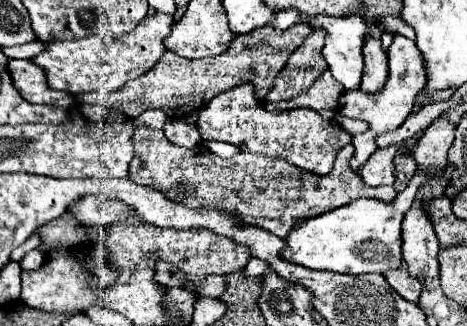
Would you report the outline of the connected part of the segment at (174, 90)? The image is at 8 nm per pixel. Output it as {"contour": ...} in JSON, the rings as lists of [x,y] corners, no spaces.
{"contour":[[[262,26],[262,30],[252,30],[250,34],[236,36],[230,44],[230,48],[214,58],[200,58],[200,60],[188,60],[180,58],[174,52],[166,52],[154,70],[148,70],[136,80],[126,82],[126,86],[114,94],[100,94],[100,92],[88,92],[76,96],[78,102],[82,104],[98,104],[98,106],[108,106],[112,110],[122,110],[128,118],[140,116],[144,110],[158,108],[162,110],[170,120],[180,120],[188,118],[190,114],[196,114],[202,110],[214,96],[232,90],[242,84],[252,84],[254,86],[254,96],[258,100],[264,100],[266,94],[274,86],[274,78],[278,72],[284,68],[288,62],[290,52],[294,50],[290,42],[288,30],[276,30],[272,26]]]}

